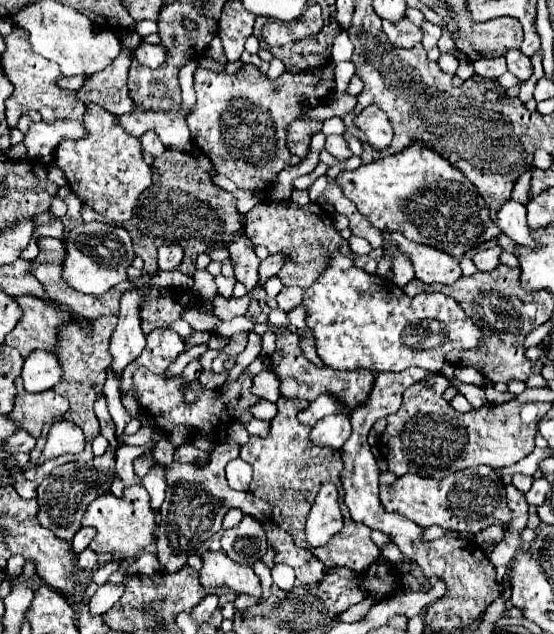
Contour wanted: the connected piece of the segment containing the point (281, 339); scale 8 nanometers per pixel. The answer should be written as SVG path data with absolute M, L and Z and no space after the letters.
M268 323L268 331L272 331L276 335L274 351L280 351L280 361L270 365L270 371L274 371L280 381L280 395L290 397L290 399L314 401L320 393L332 393L344 403L346 413L368 397L368 391L372 389L372 383L374 383L374 375L370 371L336 371L336 369L328 369L328 367L320 369L304 359L300 347L298 347L296 333L290 333L288 329L282 329L282 327L270 325L270 323Z

